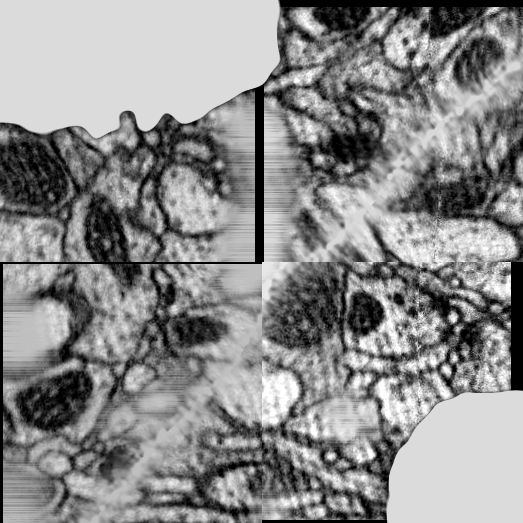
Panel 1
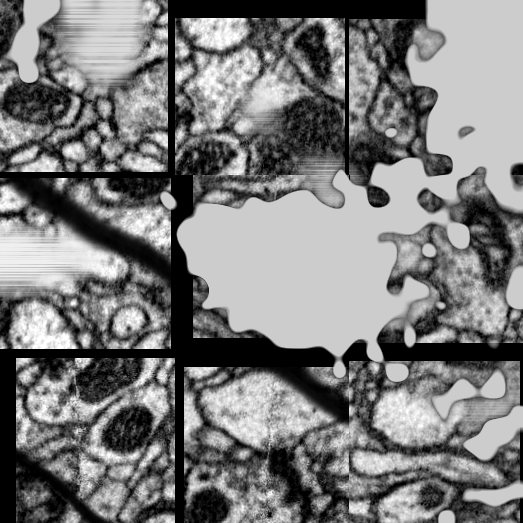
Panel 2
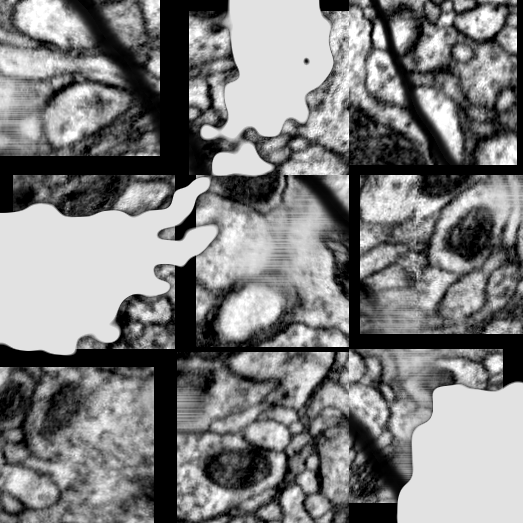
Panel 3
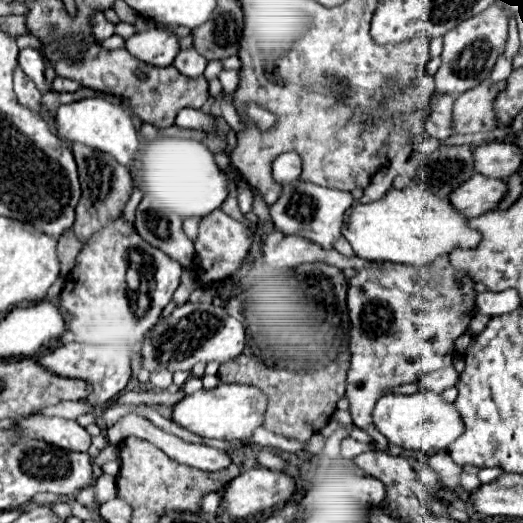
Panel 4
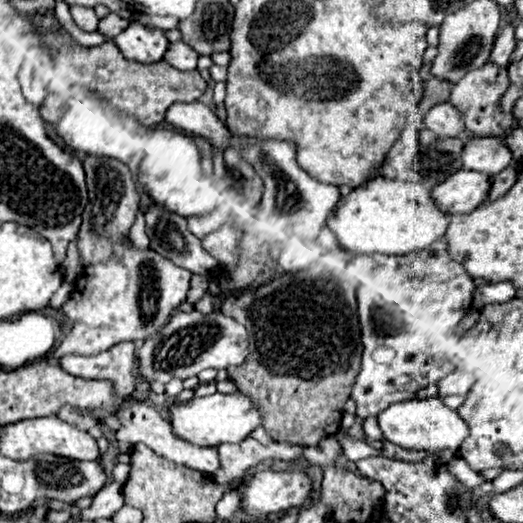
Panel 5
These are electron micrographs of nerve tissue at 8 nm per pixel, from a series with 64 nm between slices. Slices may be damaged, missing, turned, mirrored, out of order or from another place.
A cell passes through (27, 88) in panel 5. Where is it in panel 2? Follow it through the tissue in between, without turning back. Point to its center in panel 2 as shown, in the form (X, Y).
(388, 117)

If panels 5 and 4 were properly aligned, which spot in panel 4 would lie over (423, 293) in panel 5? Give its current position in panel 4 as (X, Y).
(432, 297)

